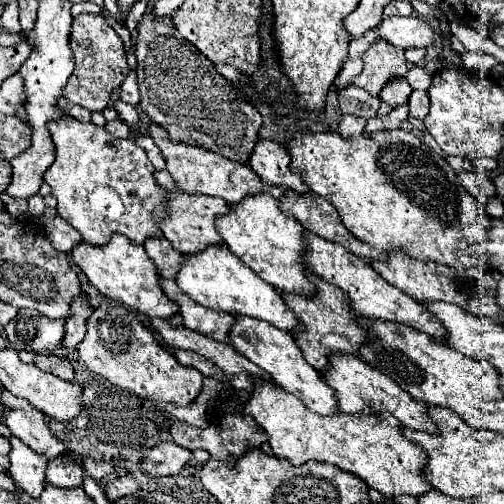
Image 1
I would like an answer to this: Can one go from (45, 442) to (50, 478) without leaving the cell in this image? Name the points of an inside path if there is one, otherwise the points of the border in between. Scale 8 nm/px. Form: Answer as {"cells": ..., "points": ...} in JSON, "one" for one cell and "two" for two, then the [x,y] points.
{"cells":"two","points":[[48,463],[51,463],[53,460],[56,459],[68,458],[72,461],[76,461],[76,463],[79,464],[80,467],[83,467]]}

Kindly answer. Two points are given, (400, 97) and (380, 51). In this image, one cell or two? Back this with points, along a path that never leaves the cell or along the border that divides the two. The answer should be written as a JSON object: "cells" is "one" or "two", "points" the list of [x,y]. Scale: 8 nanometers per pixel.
{"cells":"two","points":[[379,95],[381,93],[381,90],[391,80],[406,77]]}

